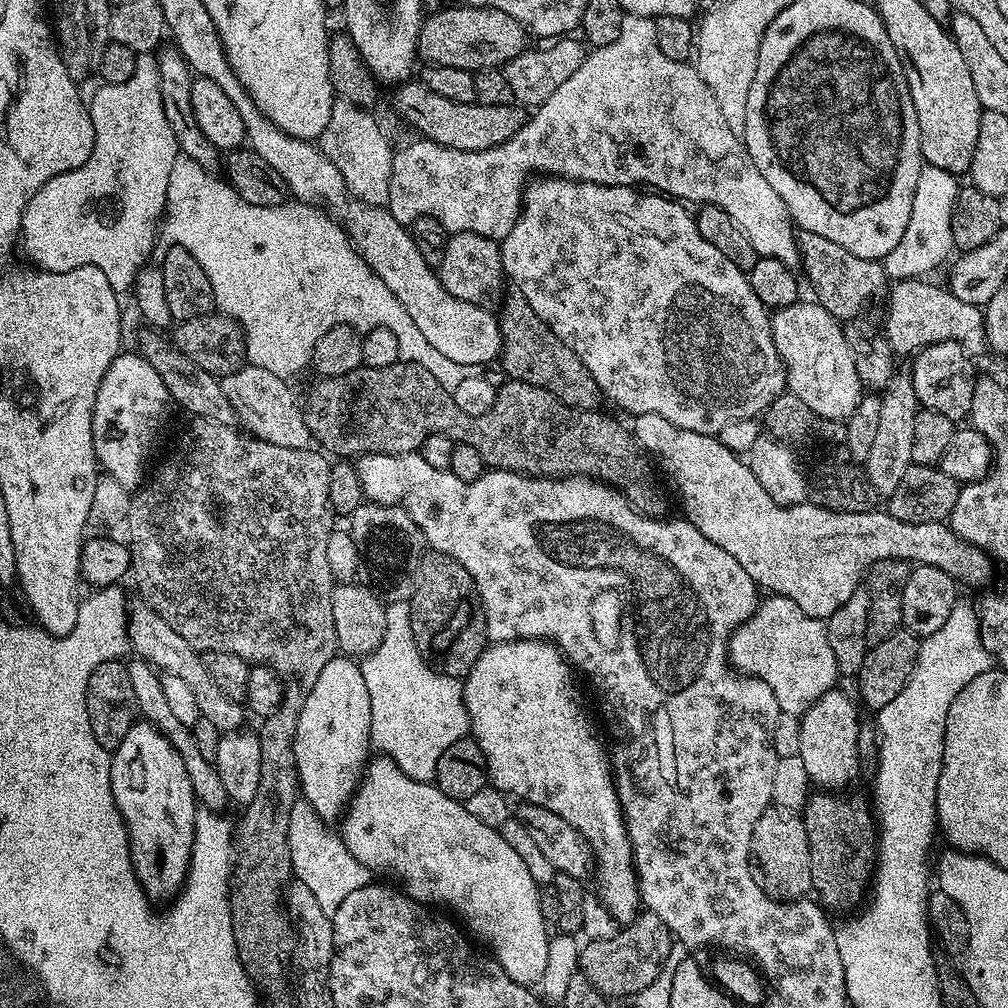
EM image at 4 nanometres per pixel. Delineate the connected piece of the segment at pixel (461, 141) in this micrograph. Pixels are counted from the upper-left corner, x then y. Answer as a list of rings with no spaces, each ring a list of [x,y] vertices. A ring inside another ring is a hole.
[[[423,82],[401,83],[395,89],[396,112],[412,128],[417,128],[419,135],[426,140],[433,140],[454,150],[463,152],[481,152],[490,150],[502,142],[506,142],[523,126],[526,112],[521,105],[481,104],[458,102],[450,98],[442,98],[442,94],[434,94]]]

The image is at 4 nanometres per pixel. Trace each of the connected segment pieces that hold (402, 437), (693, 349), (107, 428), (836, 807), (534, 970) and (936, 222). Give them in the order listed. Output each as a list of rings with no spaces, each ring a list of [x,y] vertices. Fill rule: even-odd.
[[[399,362],[390,366],[381,366],[378,369],[365,368],[363,366],[350,370],[350,374],[342,374],[338,378],[330,378],[325,376],[315,381],[317,384],[313,386],[308,392],[308,397],[303,397],[302,411],[304,414],[304,421],[310,430],[312,440],[315,441],[325,453],[331,454],[336,458],[355,458],[357,456],[365,456],[366,454],[406,454],[407,452],[414,452],[420,449],[426,442],[426,438],[430,438],[434,434],[443,434],[446,438],[450,438],[453,442],[458,444],[465,444],[466,446],[474,446],[474,450],[478,450],[478,454],[482,454],[485,465],[489,469],[499,470],[501,472],[521,472],[524,476],[542,476],[545,478],[563,478],[565,476],[586,476],[595,478],[601,484],[611,484],[616,491],[620,492],[628,503],[638,512],[644,513],[645,516],[653,518],[660,518],[665,515],[664,512],[664,492],[660,489],[660,484],[656,481],[656,476],[652,473],[654,464],[646,455],[643,448],[636,443],[635,435],[631,431],[628,432],[615,420],[612,416],[603,416],[603,411],[597,410],[595,412],[583,412],[577,408],[566,406],[566,402],[562,402],[558,398],[554,398],[554,394],[550,394],[550,390],[542,390],[542,386],[530,386],[530,382],[522,382],[521,380],[505,379],[504,385],[499,385],[496,393],[496,401],[490,410],[486,410],[484,414],[466,414],[461,409],[452,397],[452,392],[449,389],[443,388],[438,382],[438,378],[434,378],[434,374],[430,374],[430,370],[426,370],[422,366],[413,364],[411,362]]]
[[[536,178],[524,189],[524,203],[520,209],[520,217],[510,234],[500,244],[503,275],[507,277],[530,302],[534,314],[550,326],[550,330],[563,344],[570,346],[574,354],[594,374],[594,382],[598,382],[601,393],[608,396],[620,408],[631,414],[649,412],[662,414],[666,422],[674,422],[674,426],[694,430],[707,436],[719,434],[722,426],[735,420],[750,420],[759,417],[765,408],[774,402],[786,390],[786,373],[784,363],[780,361],[778,350],[772,341],[772,321],[769,309],[754,294],[748,277],[722,250],[717,250],[698,234],[696,217],[687,212],[683,203],[663,194],[639,196],[637,189],[622,184],[587,184],[581,180],[565,180],[563,178]]]
[[[121,351],[120,355],[114,358],[114,362],[110,362],[110,370],[106,370],[102,386],[98,386],[92,411],[92,445],[97,465],[125,488],[136,490],[145,479],[144,459],[156,440],[156,431],[164,420],[164,411],[170,408],[170,397],[158,370],[154,370],[154,366],[150,366],[150,362],[146,362],[143,356],[132,352]]]
[[[816,790],[809,795],[808,803],[802,809],[806,842],[810,842],[812,892],[815,899],[832,914],[859,909],[876,871],[878,828],[869,801],[867,804],[860,796],[844,795],[848,794]]]
[[[380,754],[369,759],[366,775],[339,821],[338,835],[346,850],[350,850],[362,866],[369,868],[373,874],[380,875],[381,872],[384,876],[393,876],[397,880],[393,881],[411,900],[425,906],[441,904],[457,912],[464,919],[463,927],[489,948],[487,951],[491,959],[498,961],[514,982],[539,985],[546,971],[550,939],[550,925],[542,918],[542,909],[538,907],[540,888],[530,870],[526,870],[526,862],[518,858],[518,850],[514,850],[514,846],[510,846],[497,829],[482,826],[482,822],[473,818],[461,801],[447,796],[435,783],[402,774],[389,756]]]
[[[924,164],[921,167],[918,186],[914,186],[914,206],[910,206],[910,222],[906,222],[906,234],[902,234],[902,242],[898,242],[898,246],[894,246],[894,250],[890,250],[890,254],[886,254],[882,261],[889,281],[927,277],[927,272],[934,271],[944,259],[947,261],[953,255],[950,222],[956,196],[961,190],[956,180],[953,173],[939,166]]]

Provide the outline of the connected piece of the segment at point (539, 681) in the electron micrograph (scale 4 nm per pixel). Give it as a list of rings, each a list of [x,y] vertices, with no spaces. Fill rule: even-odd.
[[[505,640],[503,642],[492,642],[485,647],[483,654],[478,658],[478,662],[474,662],[474,666],[468,675],[463,677],[464,686],[464,705],[466,706],[466,724],[470,729],[471,739],[478,742],[478,746],[482,750],[482,754],[486,758],[486,766],[488,767],[488,778],[491,787],[497,788],[499,792],[507,794],[509,797],[521,796],[521,801],[529,804],[537,804],[546,810],[554,810],[554,814],[558,814],[562,818],[566,818],[566,822],[570,822],[570,826],[574,826],[574,830],[578,830],[578,834],[584,839],[584,843],[588,845],[594,857],[594,877],[600,883],[598,895],[604,909],[614,917],[621,926],[627,926],[642,911],[642,901],[640,899],[640,883],[636,880],[636,864],[632,861],[632,843],[628,837],[628,831],[624,825],[624,815],[620,809],[620,799],[616,793],[616,782],[612,775],[612,765],[610,763],[609,753],[600,745],[600,740],[596,736],[592,736],[592,724],[584,717],[584,712],[580,709],[580,704],[576,701],[576,692],[572,689],[573,669],[564,658],[563,652],[556,647],[555,644],[546,640]]]

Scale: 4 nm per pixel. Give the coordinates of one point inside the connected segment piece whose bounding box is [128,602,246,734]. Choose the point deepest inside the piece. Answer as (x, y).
(154, 641)

